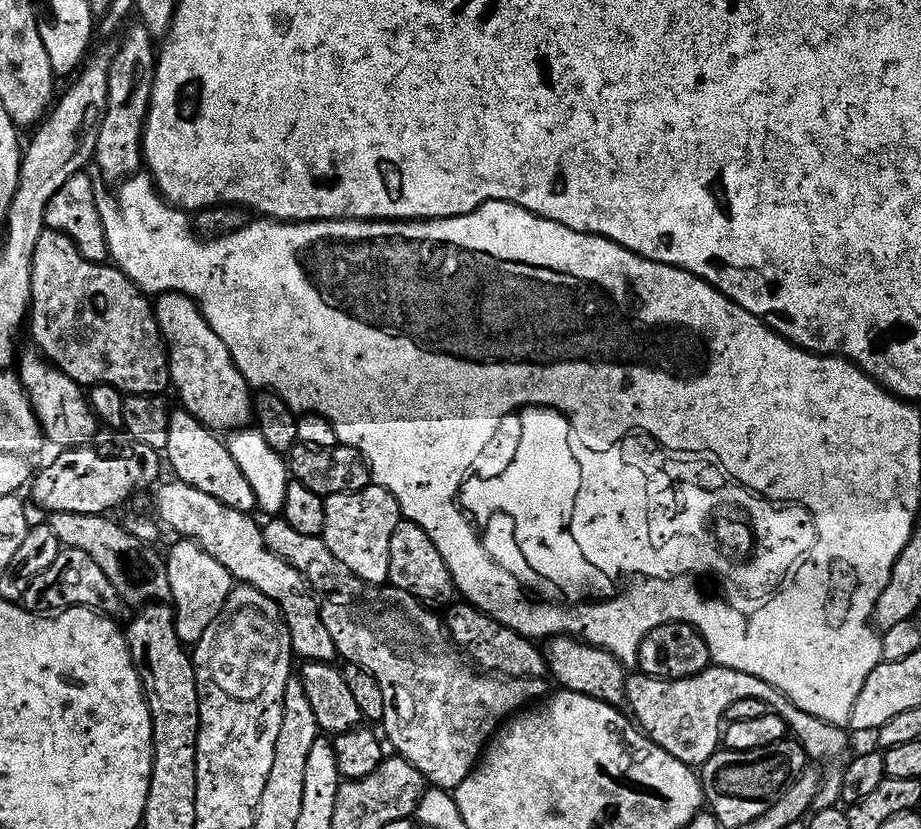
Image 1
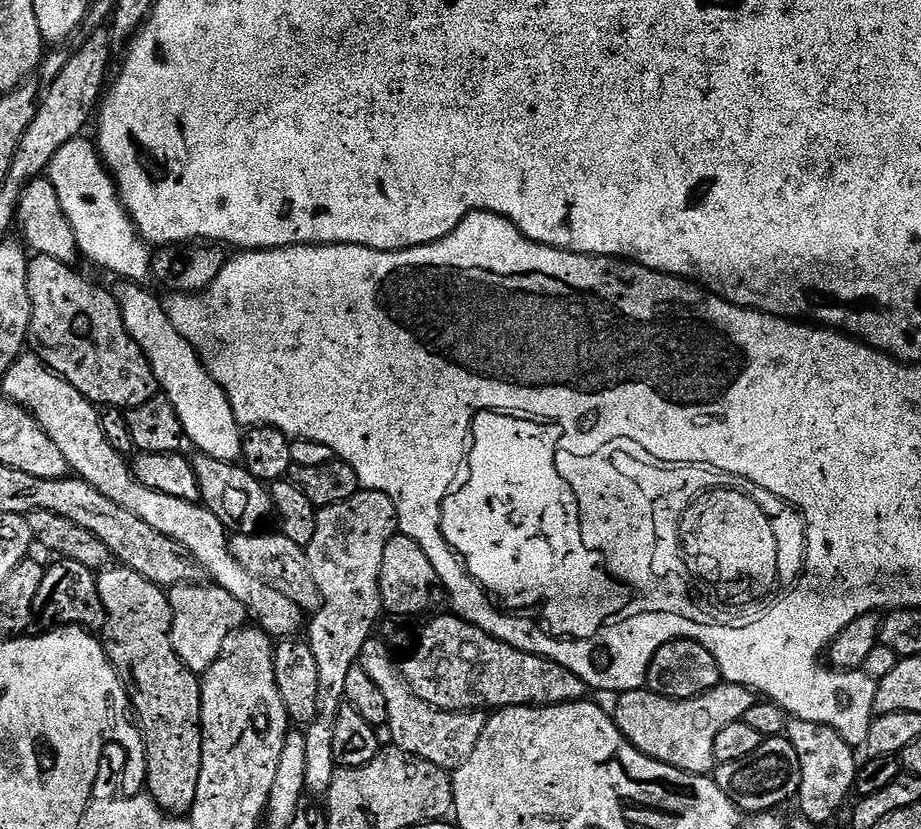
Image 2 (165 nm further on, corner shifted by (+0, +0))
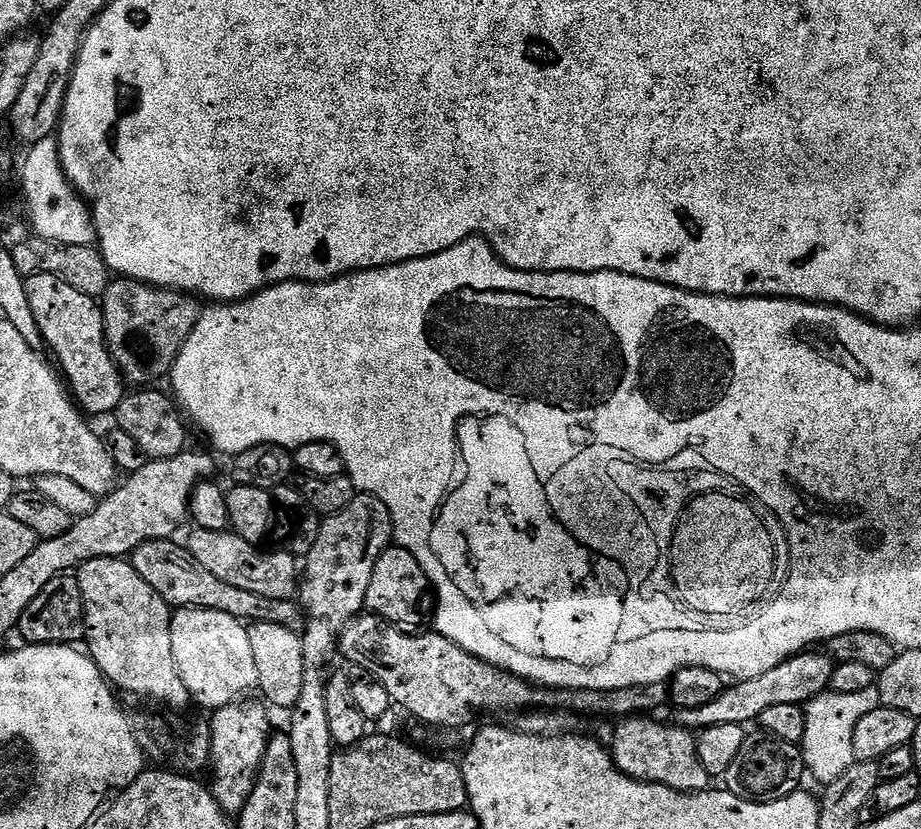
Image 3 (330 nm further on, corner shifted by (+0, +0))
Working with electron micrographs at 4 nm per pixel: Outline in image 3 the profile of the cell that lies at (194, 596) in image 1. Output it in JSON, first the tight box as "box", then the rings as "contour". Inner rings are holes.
{"box":[170,608,258,710],"contour":[[[177,608],[172,614],[170,646],[174,646],[174,662],[178,666],[178,674],[182,674],[182,682],[186,682],[189,697],[207,710],[243,701],[247,697],[244,695],[256,688],[258,670],[254,670],[254,650],[250,647],[245,621],[209,608]]]}

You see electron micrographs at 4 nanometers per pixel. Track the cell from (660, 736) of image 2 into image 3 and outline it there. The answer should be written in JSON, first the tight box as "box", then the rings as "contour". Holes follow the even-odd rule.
{"box":[610,715,709,792],"contour":[[[647,715],[629,716],[617,724],[620,725],[612,736],[610,751],[618,770],[635,780],[670,786],[679,792],[702,792],[709,787],[708,772],[698,762],[696,736],[689,729],[672,722],[659,724],[656,718]]]}

